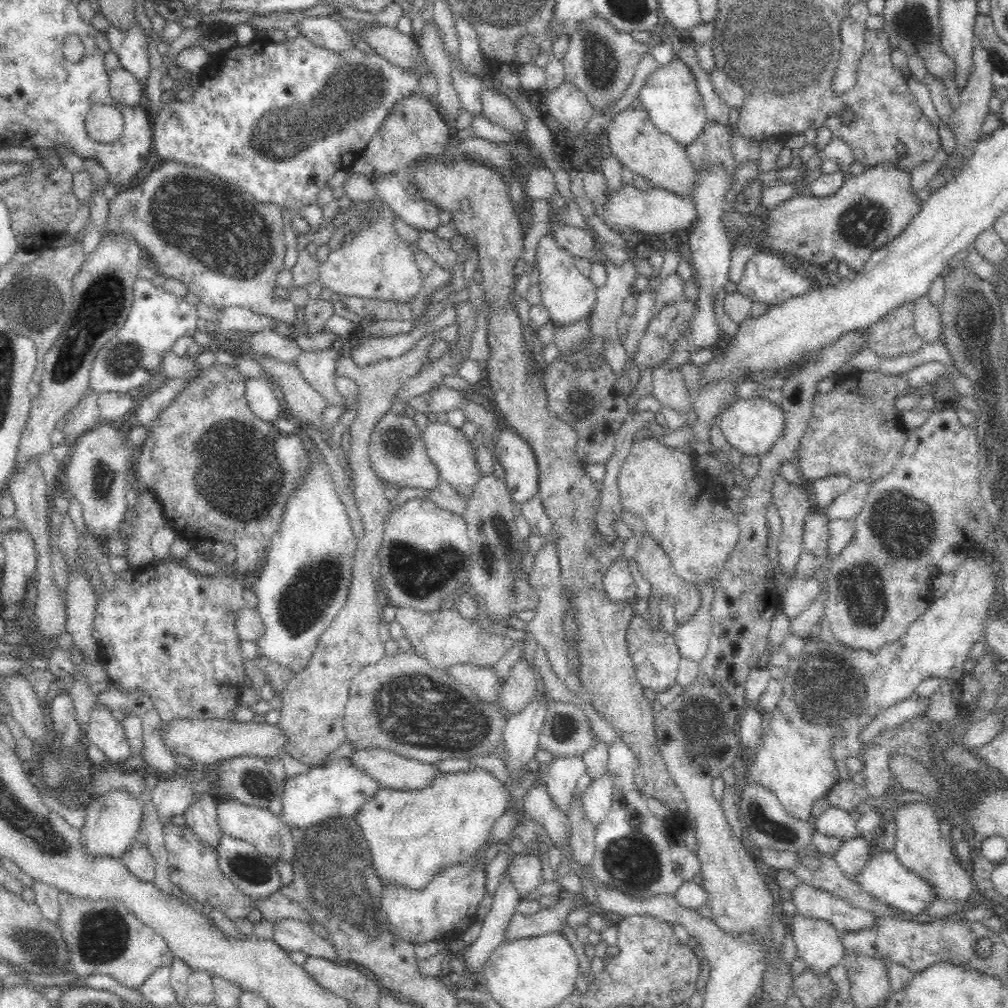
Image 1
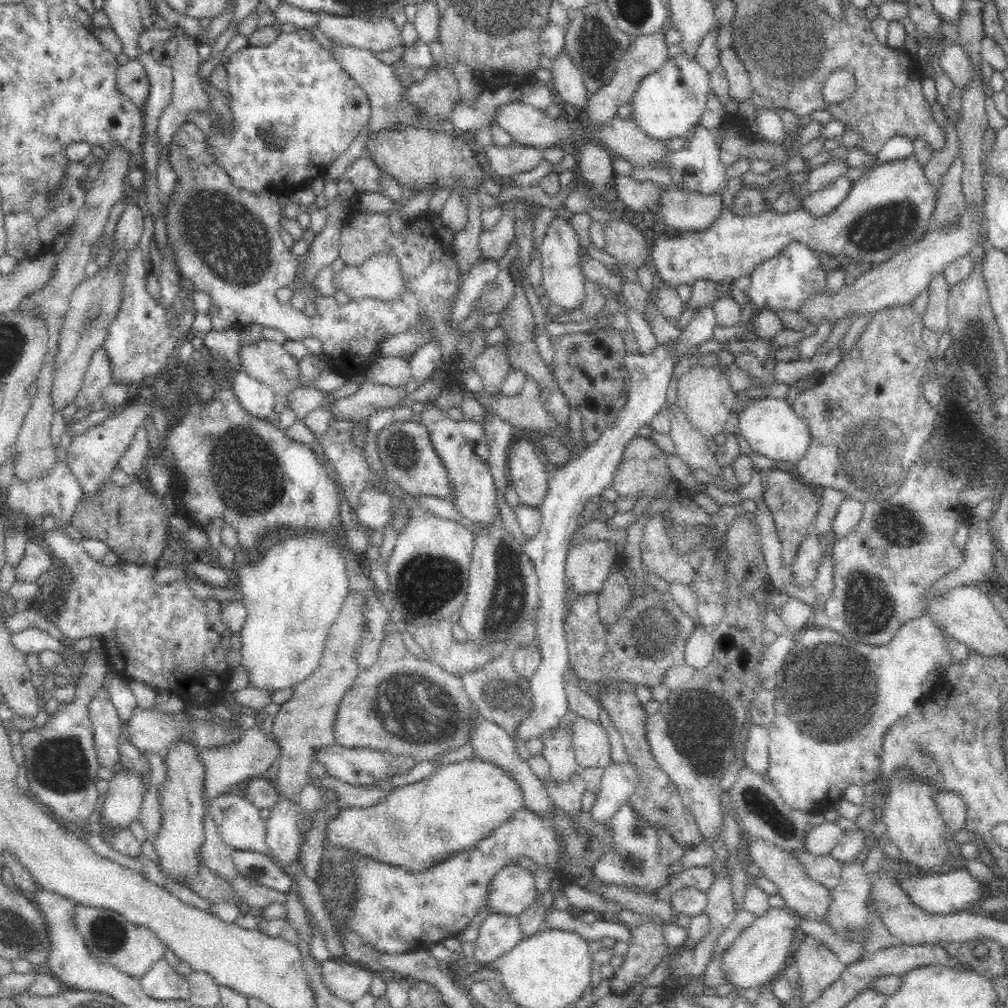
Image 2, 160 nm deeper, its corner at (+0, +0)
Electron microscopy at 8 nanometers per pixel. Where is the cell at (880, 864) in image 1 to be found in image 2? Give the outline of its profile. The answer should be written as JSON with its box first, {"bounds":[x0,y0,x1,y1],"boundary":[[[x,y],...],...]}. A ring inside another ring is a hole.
{"bounds":[900,866,984,915],"boundary":[[[965,866],[956,868],[955,871],[940,872],[940,875],[922,876],[922,872],[916,876],[916,873],[900,872],[900,881],[902,887],[906,888],[906,893],[910,897],[911,902],[916,907],[922,908],[928,913],[950,915],[964,911],[971,908],[977,908],[984,902],[983,887],[981,880],[972,876]]]}

